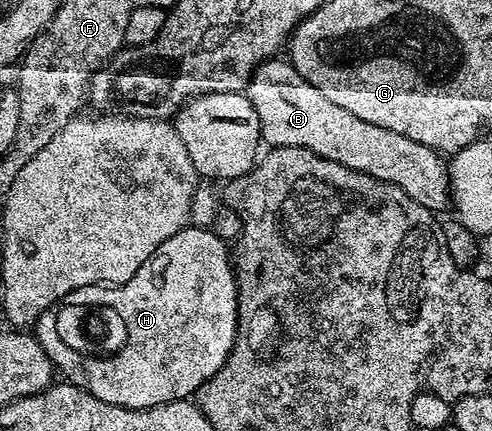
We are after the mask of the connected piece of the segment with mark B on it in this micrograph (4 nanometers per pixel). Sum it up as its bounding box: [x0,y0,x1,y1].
[246,59,452,214]

